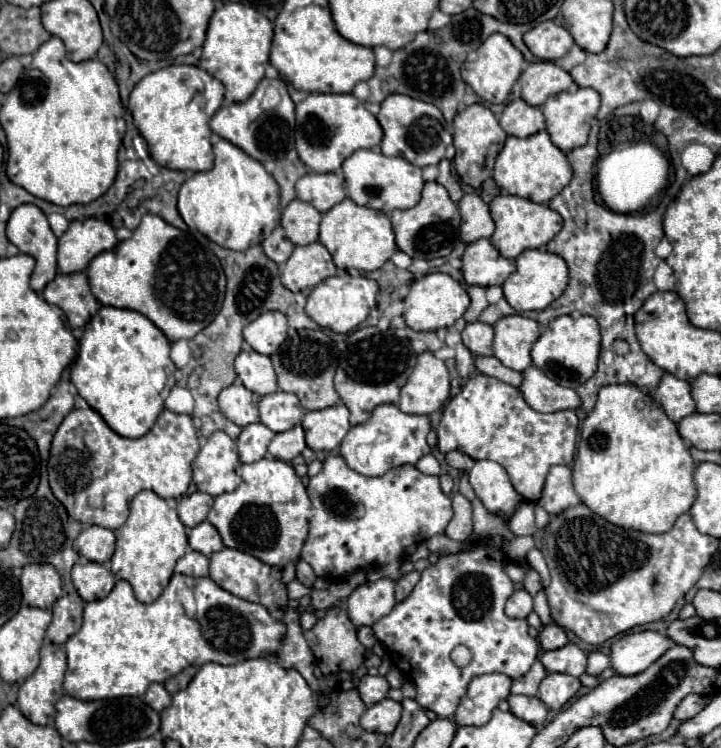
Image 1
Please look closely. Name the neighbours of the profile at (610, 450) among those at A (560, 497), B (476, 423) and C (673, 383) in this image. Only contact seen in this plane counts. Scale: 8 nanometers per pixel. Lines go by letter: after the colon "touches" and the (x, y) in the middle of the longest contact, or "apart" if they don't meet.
A: touches (573, 485)
B: touches (574, 455)
C: touches (661, 408)

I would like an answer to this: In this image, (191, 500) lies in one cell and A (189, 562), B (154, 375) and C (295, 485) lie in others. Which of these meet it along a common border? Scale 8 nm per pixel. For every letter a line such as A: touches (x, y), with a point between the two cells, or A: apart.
A: apart
B: apart
C: touches (210, 508)

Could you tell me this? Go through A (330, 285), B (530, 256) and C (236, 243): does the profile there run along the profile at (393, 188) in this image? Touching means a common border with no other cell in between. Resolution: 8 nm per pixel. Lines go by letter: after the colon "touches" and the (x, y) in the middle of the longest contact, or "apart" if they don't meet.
A: apart
B: apart
C: apart

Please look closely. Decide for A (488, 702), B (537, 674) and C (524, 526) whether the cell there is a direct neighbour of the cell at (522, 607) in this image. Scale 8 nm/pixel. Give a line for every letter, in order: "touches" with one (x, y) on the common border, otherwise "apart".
A: apart
B: apart
C: apart

